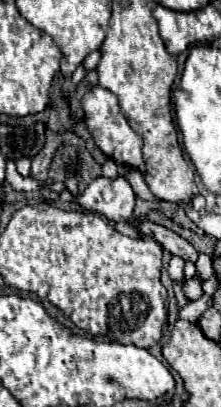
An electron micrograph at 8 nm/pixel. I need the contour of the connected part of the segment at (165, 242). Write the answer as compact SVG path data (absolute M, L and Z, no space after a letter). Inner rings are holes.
M143 220L139 228L143 230L145 236L155 238L155 240L157 240L165 250L169 250L171 254L181 256L183 260L193 260L193 262L197 262L197 250L195 250L187 240L183 240L179 234L175 234L173 230L165 228L165 226L159 226L159 224L155 224L155 222L149 222L149 220Z

